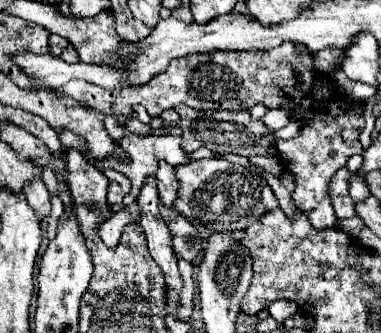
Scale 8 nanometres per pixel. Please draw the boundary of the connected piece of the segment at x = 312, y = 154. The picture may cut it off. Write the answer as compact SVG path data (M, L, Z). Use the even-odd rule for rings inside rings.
M283 42L279 48L273 48L273 50L189 54L185 58L171 60L167 72L151 78L143 86L123 86L123 88L117 88L117 90L105 90L105 88L99 88L99 86L83 82L83 80L71 80L69 84L65 84L63 88L59 88L55 92L59 96L75 98L85 108L93 108L101 114L113 114L113 116L131 114L135 104L145 106L151 118L159 116L163 110L173 108L177 104L187 104L195 110L229 110L229 112L239 112L239 110L247 110L255 104L265 104L267 108L281 108L281 110L289 112L289 118L297 120L297 122L303 122L303 128L299 130L299 134L295 138L277 142L281 164L285 166L285 170L289 170L295 176L295 190L291 194L295 206L309 216L309 220L311 220L311 224L315 224L315 228L323 230L323 228L337 228L337 216L333 212L329 192L327 192L331 176L339 168L343 168L353 154L363 152L363 148L359 144L359 132L363 128L363 108L365 106L361 102L347 102L347 96L343 96L337 90L333 92L331 98L315 98L313 96L313 86L315 86L315 80L319 80L319 78L321 78L321 74L313 68L311 52L303 50L299 54L295 50L295 44Z

